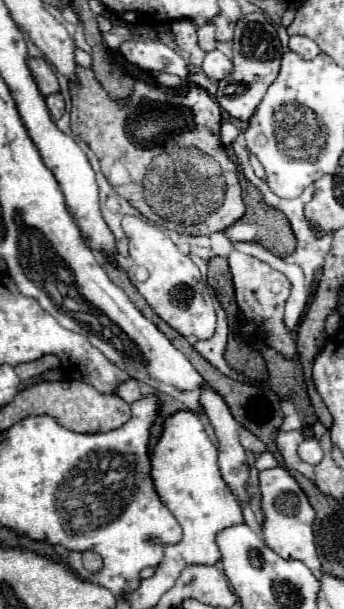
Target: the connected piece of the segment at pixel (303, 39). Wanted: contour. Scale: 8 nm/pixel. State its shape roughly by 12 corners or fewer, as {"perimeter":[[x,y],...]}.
{"perimeter":[[290,36],[288,46],[306,60],[320,54],[308,36]]}

